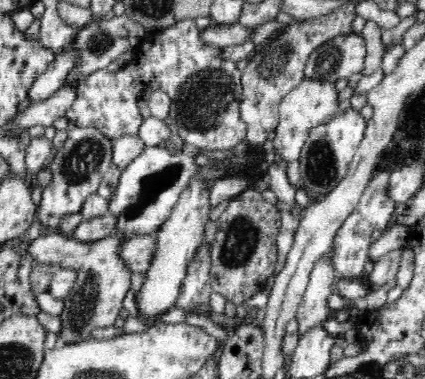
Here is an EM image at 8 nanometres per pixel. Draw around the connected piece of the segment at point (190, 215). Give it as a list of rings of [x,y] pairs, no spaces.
[[[199,168],[186,181],[182,192],[169,218],[157,233],[153,259],[150,261],[147,271],[147,280],[137,294],[137,307],[141,315],[150,325],[155,325],[154,319],[157,314],[167,311],[177,303],[182,293],[183,282],[186,281],[188,268],[191,261],[198,255],[198,249],[202,246],[204,239],[205,224],[210,219],[211,203],[209,201],[210,191],[199,179]]]

